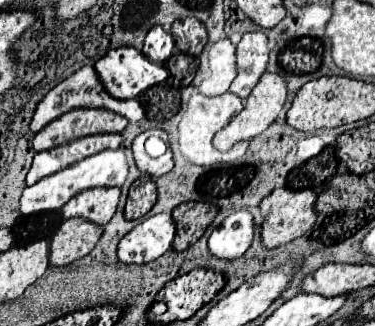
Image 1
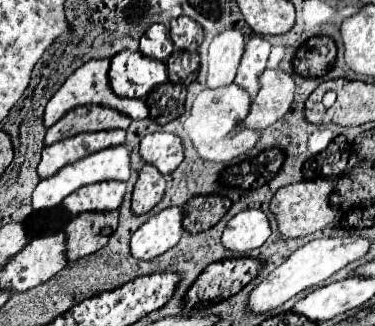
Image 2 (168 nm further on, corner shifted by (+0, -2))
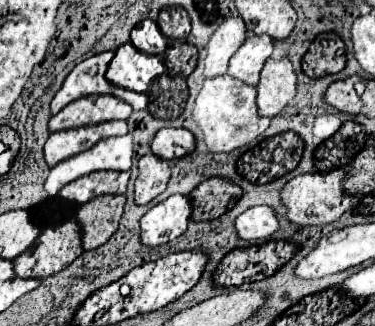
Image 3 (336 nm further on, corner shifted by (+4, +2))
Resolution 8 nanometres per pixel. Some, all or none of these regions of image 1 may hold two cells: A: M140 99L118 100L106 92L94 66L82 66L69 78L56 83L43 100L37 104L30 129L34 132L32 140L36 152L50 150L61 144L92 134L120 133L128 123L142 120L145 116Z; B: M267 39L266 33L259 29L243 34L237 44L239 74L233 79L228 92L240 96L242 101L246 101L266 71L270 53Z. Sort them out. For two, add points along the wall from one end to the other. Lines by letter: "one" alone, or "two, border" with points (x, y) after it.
A: two, border (128, 122), (122, 115), (109, 109), (77, 107), (56, 117), (35, 134)
B: one

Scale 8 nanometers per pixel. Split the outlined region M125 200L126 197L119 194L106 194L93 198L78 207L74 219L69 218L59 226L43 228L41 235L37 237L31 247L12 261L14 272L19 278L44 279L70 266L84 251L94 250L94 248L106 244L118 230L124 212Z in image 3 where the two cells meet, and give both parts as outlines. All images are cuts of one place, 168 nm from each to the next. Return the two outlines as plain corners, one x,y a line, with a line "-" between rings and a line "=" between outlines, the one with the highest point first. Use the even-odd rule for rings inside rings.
106,194
78,207
76,220
81,227
84,251
94,250
108,242
118,230
126,197
=
69,218
59,226
54,225
53,227
43,228
41,235
37,237
31,247
24,254
20,254
16,260
12,261
14,272
19,278
44,279
70,266
83,252
81,227
76,218

